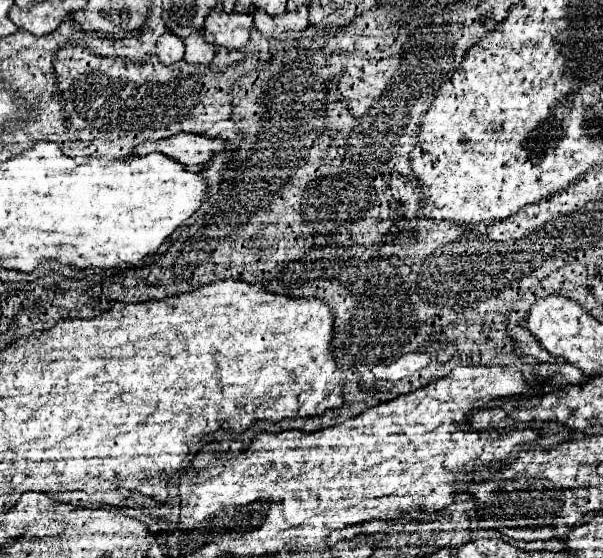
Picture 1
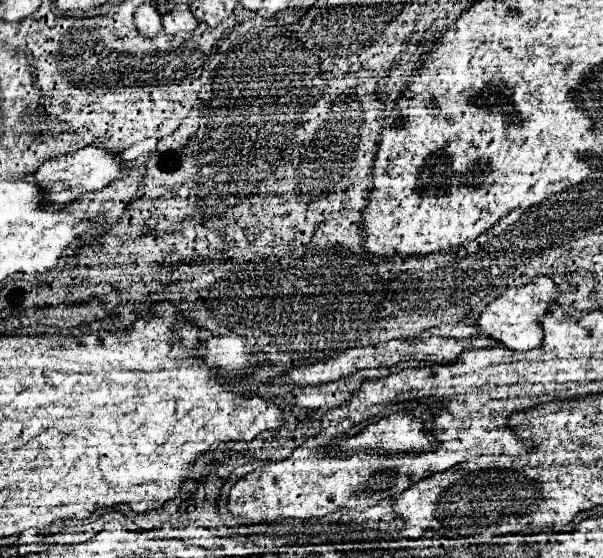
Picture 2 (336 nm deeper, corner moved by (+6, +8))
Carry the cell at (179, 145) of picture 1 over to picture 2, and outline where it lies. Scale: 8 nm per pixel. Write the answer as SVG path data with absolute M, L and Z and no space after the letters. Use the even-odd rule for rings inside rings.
M88 146L82 148L74 154L64 154L52 160L46 160L34 174L34 182L38 182L38 186L46 186L50 190L50 202L58 202L58 204L68 204L72 200L76 200L80 194L84 194L86 190L102 190L106 184L110 184L112 180L118 180L124 176L124 168L126 162L122 162L118 156L104 152L102 148L96 146Z

